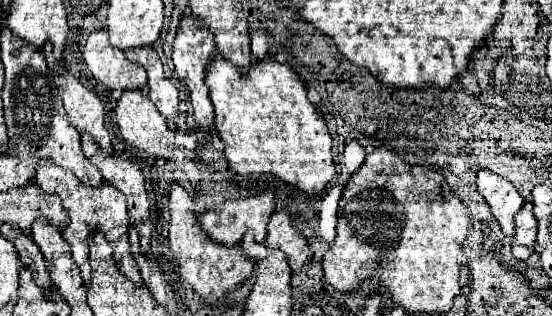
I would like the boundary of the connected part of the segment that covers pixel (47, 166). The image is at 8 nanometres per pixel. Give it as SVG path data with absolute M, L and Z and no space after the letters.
M38 162L36 166L36 184L48 192L48 194L58 194L64 202L64 208L68 212L68 224L62 230L62 236L66 238L66 242L72 246L72 258L76 262L76 266L80 268L80 274L84 278L84 282L90 282L91 266L89 262L89 245L88 236L94 230L102 230L112 248L114 248L114 260L118 264L118 268L128 276L128 280L132 280L134 284L140 284L140 270L136 268L136 260L130 252L130 242L128 242L128 214L126 214L126 198L124 194L114 188L112 184L100 184L100 186L84 186L70 170L64 170L58 164L50 164L50 162Z

